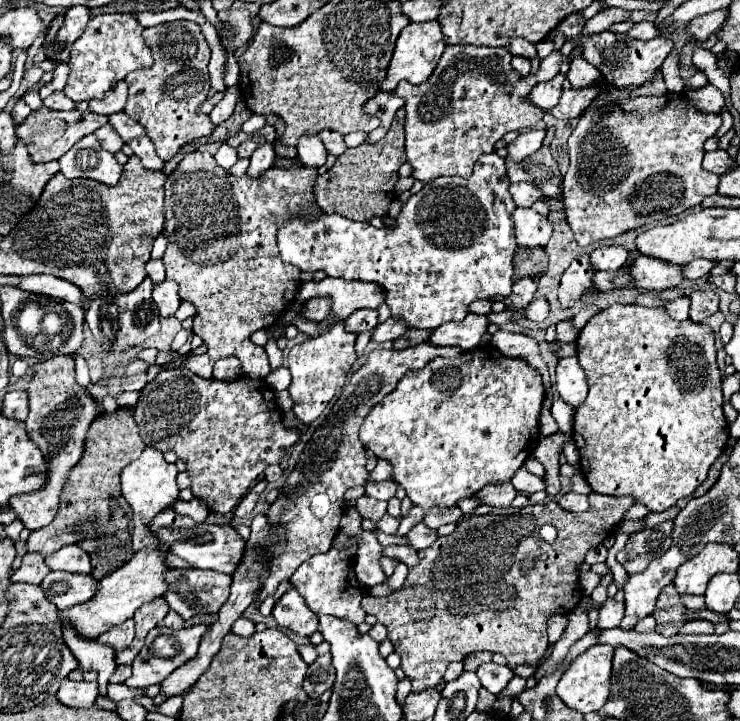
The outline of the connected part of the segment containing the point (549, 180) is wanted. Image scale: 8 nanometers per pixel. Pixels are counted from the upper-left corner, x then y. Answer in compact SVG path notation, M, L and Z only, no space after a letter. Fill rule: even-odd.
M541 146L533 156L527 160L513 164L511 158L507 158L507 168L509 168L509 180L511 182L531 182L535 184L547 198L555 198L559 194L559 166L549 156L549 146Z

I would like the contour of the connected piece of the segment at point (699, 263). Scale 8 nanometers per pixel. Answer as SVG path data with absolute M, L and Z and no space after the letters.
M693 260L683 266L683 274L687 280L699 280L699 278L707 276L713 266L715 266L713 260Z

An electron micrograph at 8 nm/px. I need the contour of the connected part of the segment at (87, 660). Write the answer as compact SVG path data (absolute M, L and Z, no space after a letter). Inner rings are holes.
M63 624L63 638L65 638L67 646L71 648L71 652L75 654L75 658L79 660L79 666L83 670L97 670L99 672L99 680L97 680L99 682L99 694L107 694L109 678L117 668L115 666L115 650L111 646L107 646L107 644L99 644L97 640L87 640L87 638L79 636L71 624Z

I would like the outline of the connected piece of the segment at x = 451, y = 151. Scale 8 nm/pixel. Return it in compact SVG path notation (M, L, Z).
M447 46L429 80L419 86L403 80L395 94L407 102L405 152L409 164L415 168L413 176L423 184L439 176L469 178L477 158L493 152L495 142L505 132L531 128L543 118L543 110L527 104L527 96L535 84L559 74L561 60L563 54L559 50L551 52L541 60L537 76L519 76L511 68L507 48Z

